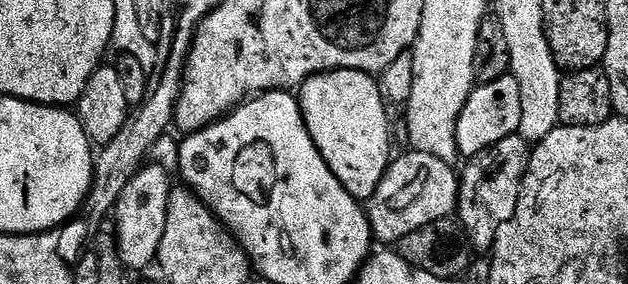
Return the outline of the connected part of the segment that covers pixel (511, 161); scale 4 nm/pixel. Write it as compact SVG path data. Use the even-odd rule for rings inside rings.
M521 135L504 137L496 145L479 155L473 156L466 168L461 168L458 180L458 209L456 219L465 229L466 236L470 238L471 248L478 253L491 250L500 233L500 229L516 213L516 205L520 201L522 182L530 164L531 144L527 143Z

